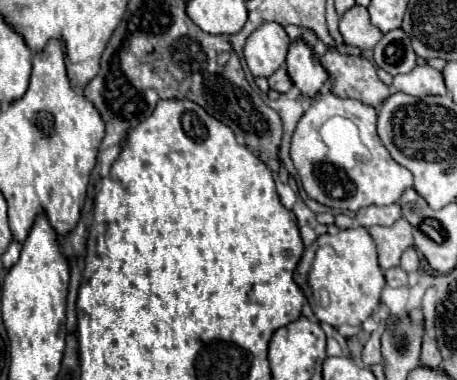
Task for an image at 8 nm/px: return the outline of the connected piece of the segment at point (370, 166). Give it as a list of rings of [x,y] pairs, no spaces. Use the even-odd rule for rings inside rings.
[[[322,93],[316,97],[306,111],[306,115],[300,119],[294,135],[292,135],[292,147],[290,147],[290,157],[294,161],[294,167],[300,175],[302,187],[308,193],[310,199],[334,207],[334,209],[348,209],[348,211],[358,211],[368,205],[392,205],[400,199],[400,195],[412,187],[412,173],[404,167],[400,167],[386,151],[382,145],[378,133],[376,133],[376,111],[374,107],[368,107],[360,103],[358,99],[342,99],[336,97],[334,93]],[[334,115],[342,115],[352,119],[358,129],[362,143],[370,149],[372,159],[368,163],[360,163],[348,173],[334,173],[334,163],[326,161],[328,157],[328,147],[320,139],[320,127]]]

